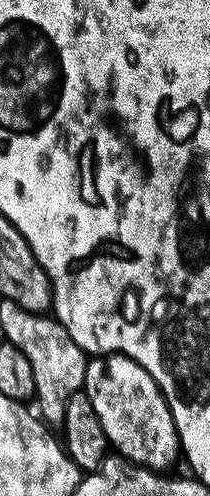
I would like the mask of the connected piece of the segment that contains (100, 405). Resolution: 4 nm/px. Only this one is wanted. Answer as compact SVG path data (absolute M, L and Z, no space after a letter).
M123 353L92 356L87 362L87 370L83 376L82 392L87 394L89 403L93 403L93 411L97 411L97 419L101 419L101 427L107 436L108 446L120 458L152 471L170 470L167 468L175 460L180 460L179 432L173 423L169 403L163 398L163 392L157 387L153 375L149 375L149 371L145 371L145 367L141 367Z

